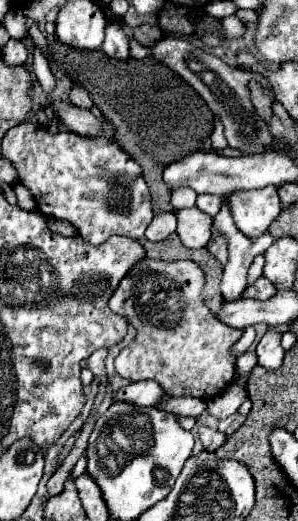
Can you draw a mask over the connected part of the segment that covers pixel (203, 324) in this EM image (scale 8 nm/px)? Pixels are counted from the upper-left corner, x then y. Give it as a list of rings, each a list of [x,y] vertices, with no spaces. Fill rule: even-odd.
[[[145,258],[123,278],[123,282],[109,300],[109,308],[125,316],[129,324],[137,328],[137,338],[127,348],[123,348],[115,360],[115,368],[123,378],[133,382],[155,380],[171,396],[209,398],[229,388],[235,378],[235,356],[231,356],[231,348],[235,346],[235,340],[243,336],[243,330],[225,326],[215,320],[211,310],[201,300],[203,286],[205,274],[191,260],[161,262]]]

